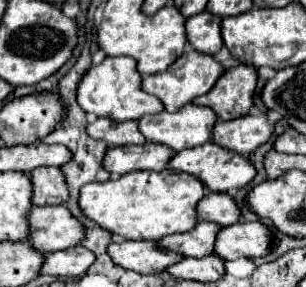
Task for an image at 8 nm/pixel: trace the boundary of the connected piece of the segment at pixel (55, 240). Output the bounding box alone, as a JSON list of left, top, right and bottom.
[27,205,85,253]

